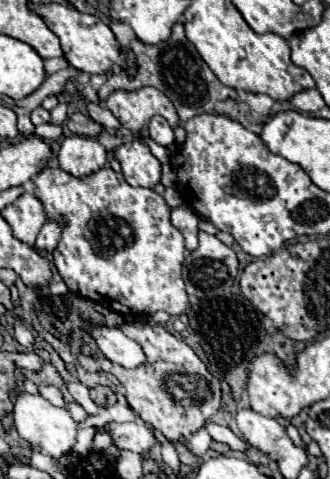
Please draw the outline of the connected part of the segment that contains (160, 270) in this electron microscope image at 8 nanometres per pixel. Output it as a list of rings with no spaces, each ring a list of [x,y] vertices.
[[[48,166],[34,178],[34,196],[44,204],[48,220],[64,224],[62,238],[52,256],[56,272],[72,292],[124,316],[128,312],[148,316],[158,310],[180,316],[188,308],[188,294],[180,276],[186,254],[184,238],[170,224],[170,206],[160,194],[150,188],[130,186],[112,168],[102,168],[88,178],[74,178],[58,166]]]

